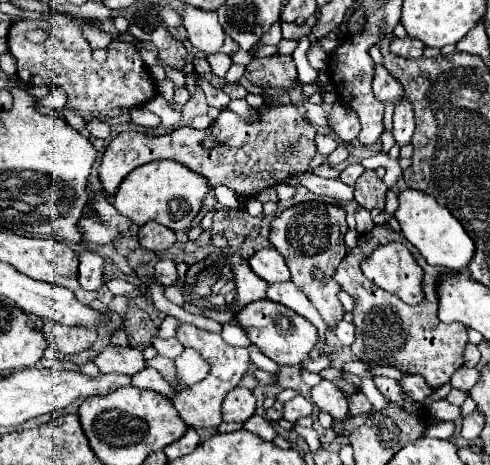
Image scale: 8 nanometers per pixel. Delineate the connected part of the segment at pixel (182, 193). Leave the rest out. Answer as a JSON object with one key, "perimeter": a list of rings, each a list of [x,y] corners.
{"perimeter":[[[156,160],[156,162],[148,162],[146,166],[134,168],[118,186],[114,194],[114,202],[116,202],[116,208],[128,214],[130,220],[138,226],[144,226],[146,222],[154,220],[174,232],[180,232],[190,228],[192,220],[202,208],[208,188],[210,186],[204,178],[184,168],[182,164],[174,160],[160,160],[160,162]]]}

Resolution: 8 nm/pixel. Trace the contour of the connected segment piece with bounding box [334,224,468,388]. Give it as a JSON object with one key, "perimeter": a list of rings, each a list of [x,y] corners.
{"perimeter":[[[388,224],[374,226],[370,232],[360,234],[358,246],[350,250],[340,266],[334,272],[334,280],[354,298],[354,326],[356,340],[352,344],[352,352],[360,360],[368,360],[380,366],[394,366],[404,374],[420,374],[432,388],[440,388],[446,384],[452,374],[464,364],[464,346],[468,344],[464,324],[442,324],[436,316],[436,280],[444,274],[444,268],[432,268],[416,248],[410,248],[416,262],[424,270],[424,300],[418,306],[404,304],[398,296],[390,296],[384,290],[376,288],[360,270],[360,262],[370,254],[370,240],[398,240],[404,242],[402,232],[394,232]]]}

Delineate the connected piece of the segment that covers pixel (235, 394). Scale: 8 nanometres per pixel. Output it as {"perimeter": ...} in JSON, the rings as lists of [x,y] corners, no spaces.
{"perimeter":[[[234,388],[222,404],[224,422],[246,422],[254,414],[254,406],[256,402],[248,388]]]}

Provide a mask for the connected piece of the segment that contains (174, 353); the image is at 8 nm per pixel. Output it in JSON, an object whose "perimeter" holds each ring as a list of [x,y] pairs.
{"perimeter":[[[157,337],[152,341],[152,345],[159,355],[173,360],[179,356],[184,349],[176,337],[169,339],[161,339]]]}

